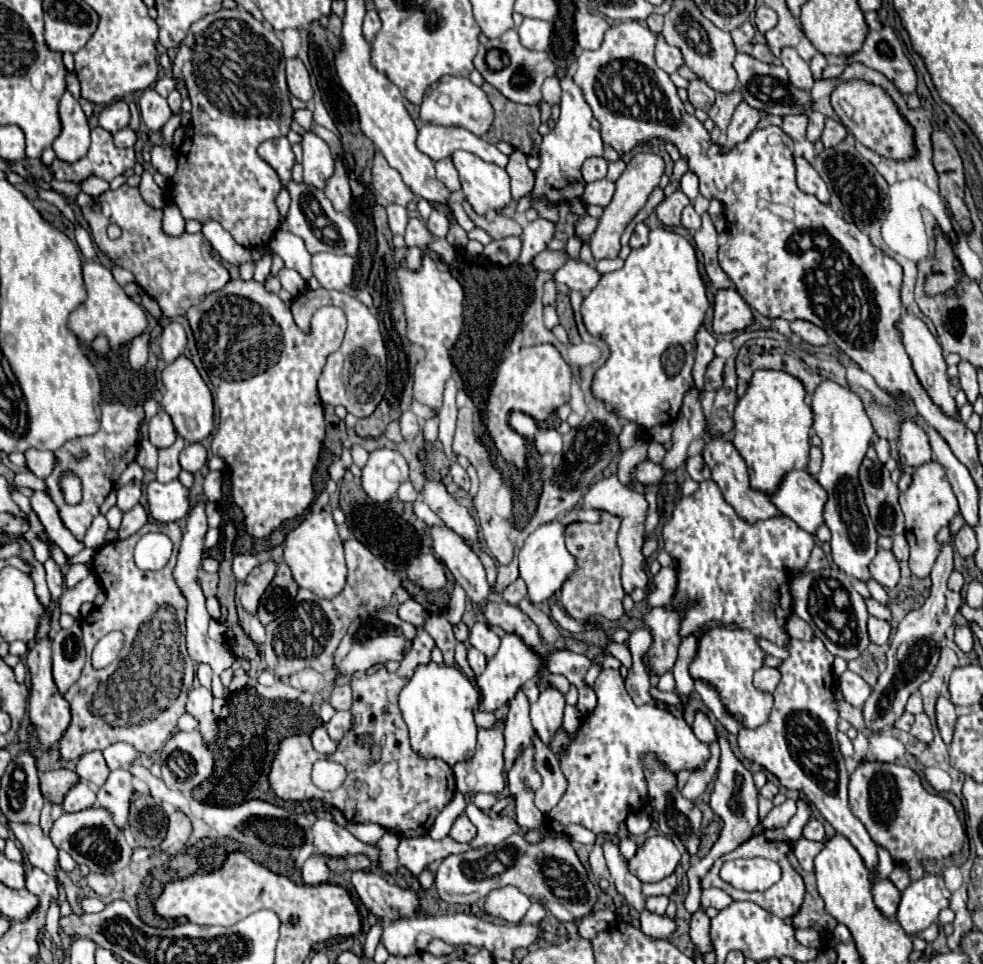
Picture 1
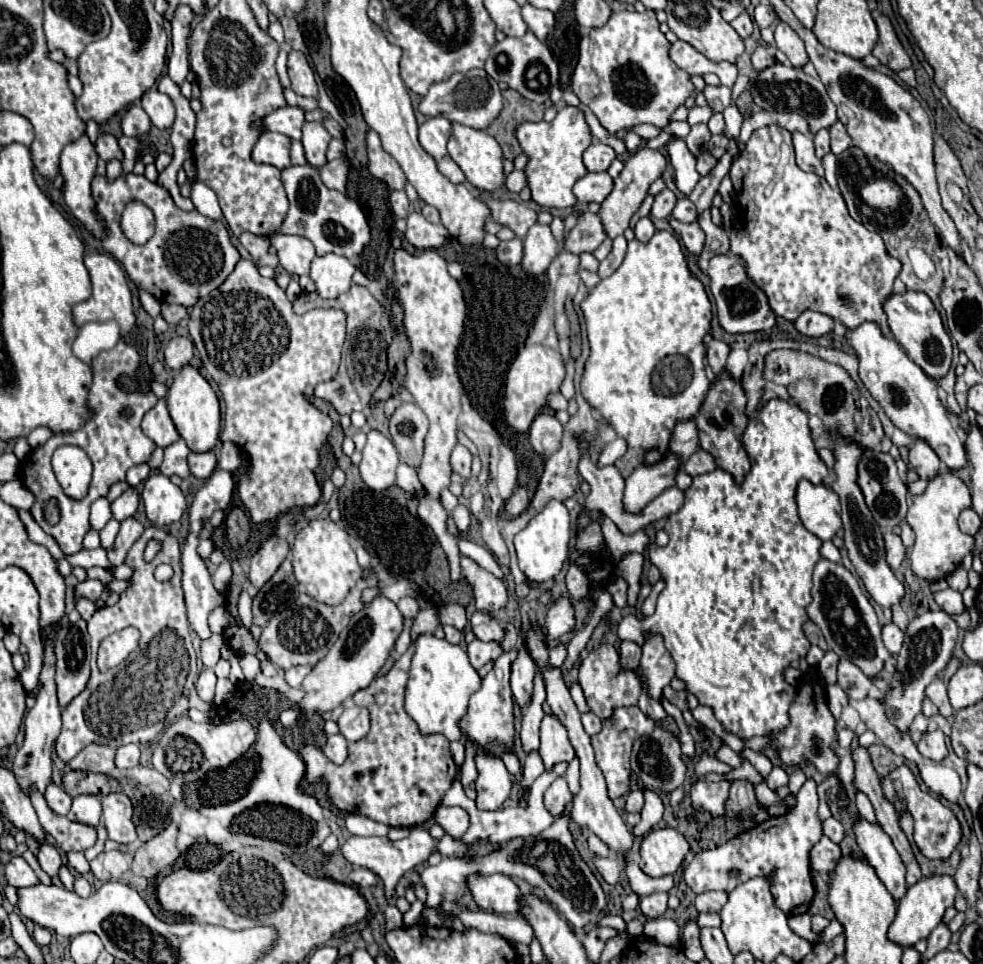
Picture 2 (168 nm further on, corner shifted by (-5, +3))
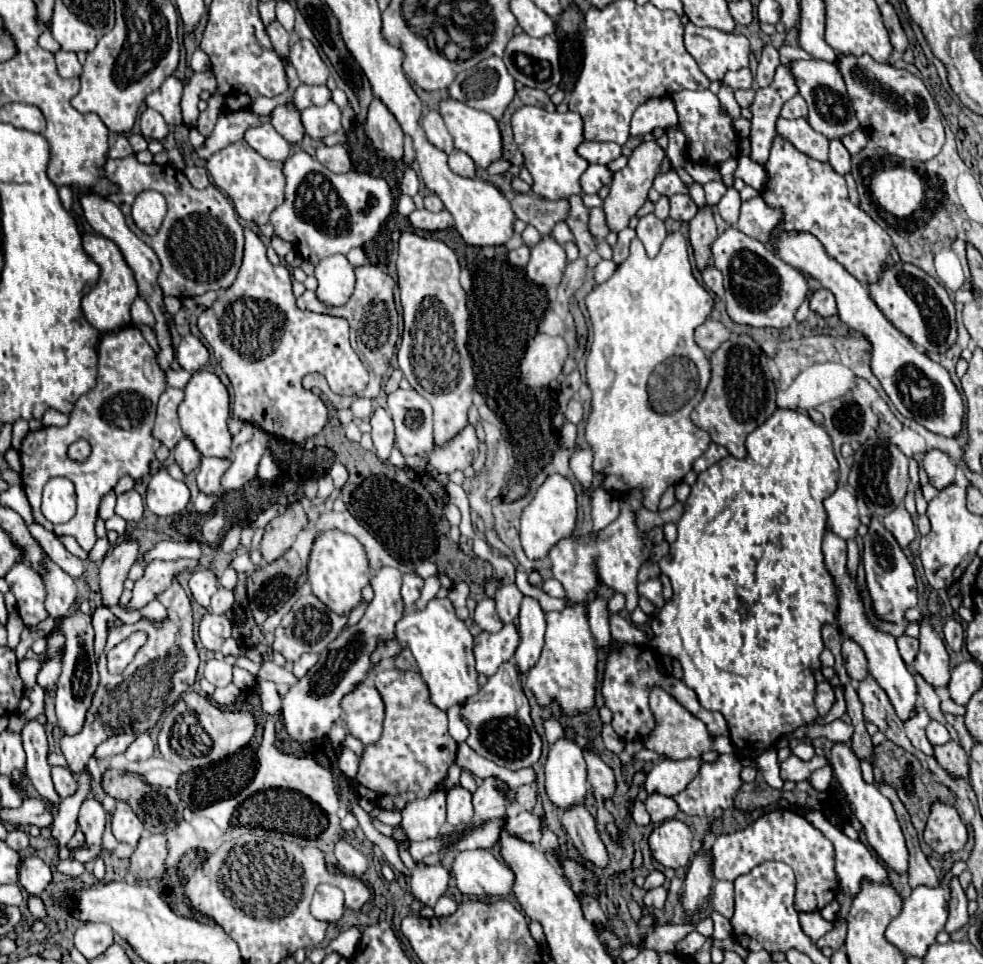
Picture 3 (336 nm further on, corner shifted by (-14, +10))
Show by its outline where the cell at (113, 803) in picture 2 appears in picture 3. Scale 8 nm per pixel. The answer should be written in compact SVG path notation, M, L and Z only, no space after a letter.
M118 800L116 810L112 814L112 832L114 832L116 840L136 844L142 836L142 830L144 830L144 826L138 820L138 816L134 814L134 810L130 808L130 804L124 800Z

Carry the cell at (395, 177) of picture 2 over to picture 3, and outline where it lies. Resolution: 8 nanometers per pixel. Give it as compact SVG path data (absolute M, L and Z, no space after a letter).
M376 98L370 104L366 118L366 136L372 140L378 156L400 162L404 156L404 134L394 122L394 116Z

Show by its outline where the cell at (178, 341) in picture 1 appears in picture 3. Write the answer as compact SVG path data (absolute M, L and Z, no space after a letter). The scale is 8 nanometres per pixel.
M186 334L180 340L180 346L176 350L176 360L184 370L196 372L208 362L208 358L210 358L210 354L208 354L206 346L194 334Z

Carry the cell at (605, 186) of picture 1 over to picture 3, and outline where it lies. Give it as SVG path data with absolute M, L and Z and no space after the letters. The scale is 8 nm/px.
M590 164L580 178L582 190L586 194L596 194L602 186L610 186L610 182L612 182L612 172L604 164Z

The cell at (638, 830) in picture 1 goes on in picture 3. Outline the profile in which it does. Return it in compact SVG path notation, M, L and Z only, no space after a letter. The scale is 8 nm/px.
M640 800L634 802L634 806L632 806L632 818L634 818L636 824L642 824L642 826L650 824L650 814L648 814L644 802L640 802Z

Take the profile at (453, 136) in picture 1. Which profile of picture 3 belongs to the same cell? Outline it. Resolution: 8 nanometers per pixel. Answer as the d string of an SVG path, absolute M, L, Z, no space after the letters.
M428 112L422 120L422 128L426 132L426 138L440 150L444 150L446 154L450 154L454 150L454 142L452 142L452 136L448 134L446 130L446 124L440 116L440 112Z

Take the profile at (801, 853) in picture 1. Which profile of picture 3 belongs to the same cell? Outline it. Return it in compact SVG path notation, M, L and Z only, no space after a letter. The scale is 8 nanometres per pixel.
M808 806L798 808L798 812L834 844L836 876L838 876L838 882L844 888L848 888L850 898L858 894L862 878L868 878L872 882L888 882L884 866L860 840L850 840L842 830L830 824L830 820L814 808L808 808Z

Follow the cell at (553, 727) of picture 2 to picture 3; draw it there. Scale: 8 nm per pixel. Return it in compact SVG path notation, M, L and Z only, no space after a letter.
M558 738L548 752L546 760L546 794L558 808L582 804L586 796L586 762L582 748L568 740Z

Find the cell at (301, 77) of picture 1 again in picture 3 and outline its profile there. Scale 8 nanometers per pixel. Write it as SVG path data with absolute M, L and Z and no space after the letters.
M300 40L290 48L290 60L296 68L298 78L304 84L326 84L328 80L328 68L322 62L318 50L314 48L314 44L310 40Z

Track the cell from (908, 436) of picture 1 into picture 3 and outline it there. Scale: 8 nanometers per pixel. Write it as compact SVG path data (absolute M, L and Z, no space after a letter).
M928 450L924 460L922 460L922 466L930 478L930 484L938 490L946 488L948 484L954 482L954 474L956 474L956 466L952 462L952 458L948 454L944 454L942 450Z

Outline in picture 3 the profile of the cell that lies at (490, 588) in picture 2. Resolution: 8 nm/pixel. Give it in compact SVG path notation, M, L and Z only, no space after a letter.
M500 584L496 590L496 612L504 624L514 622L520 612L520 602L524 594L518 590L516 584Z

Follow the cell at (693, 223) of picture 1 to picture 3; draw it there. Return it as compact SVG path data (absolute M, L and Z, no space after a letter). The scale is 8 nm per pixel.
M674 194L670 198L670 216L678 222L690 222L698 212L696 202L688 194Z

